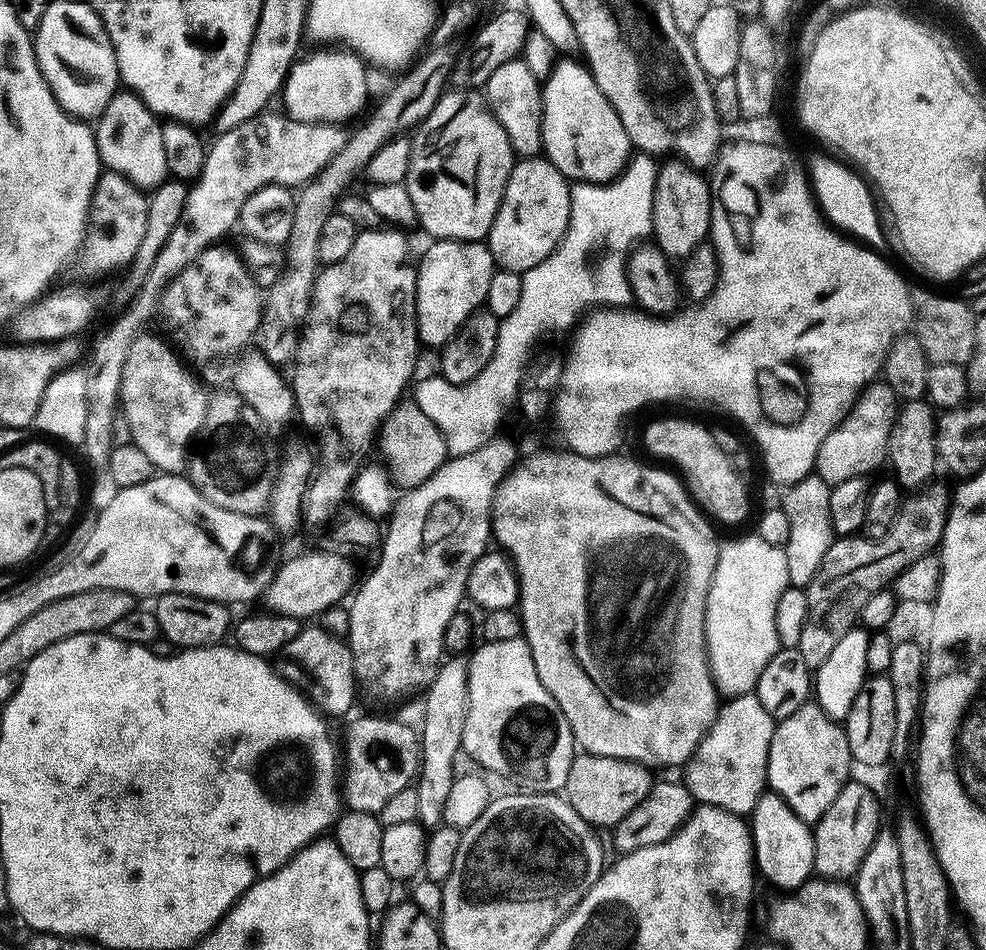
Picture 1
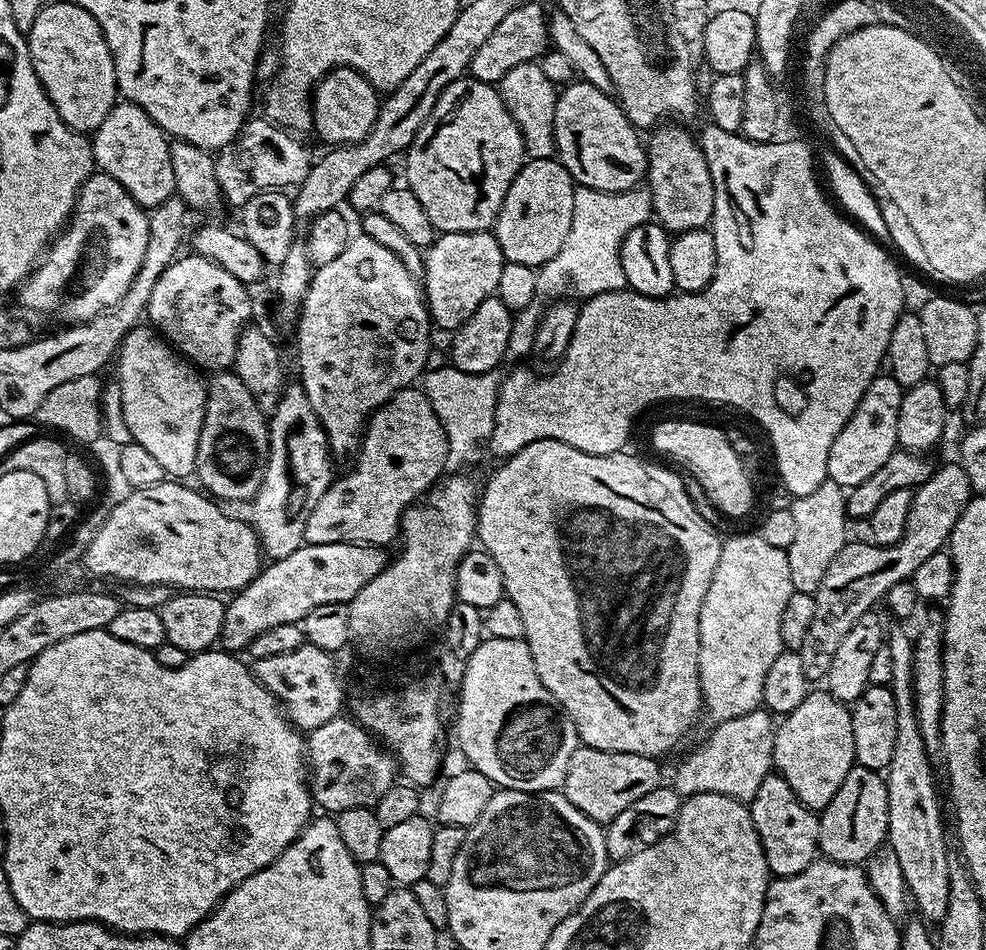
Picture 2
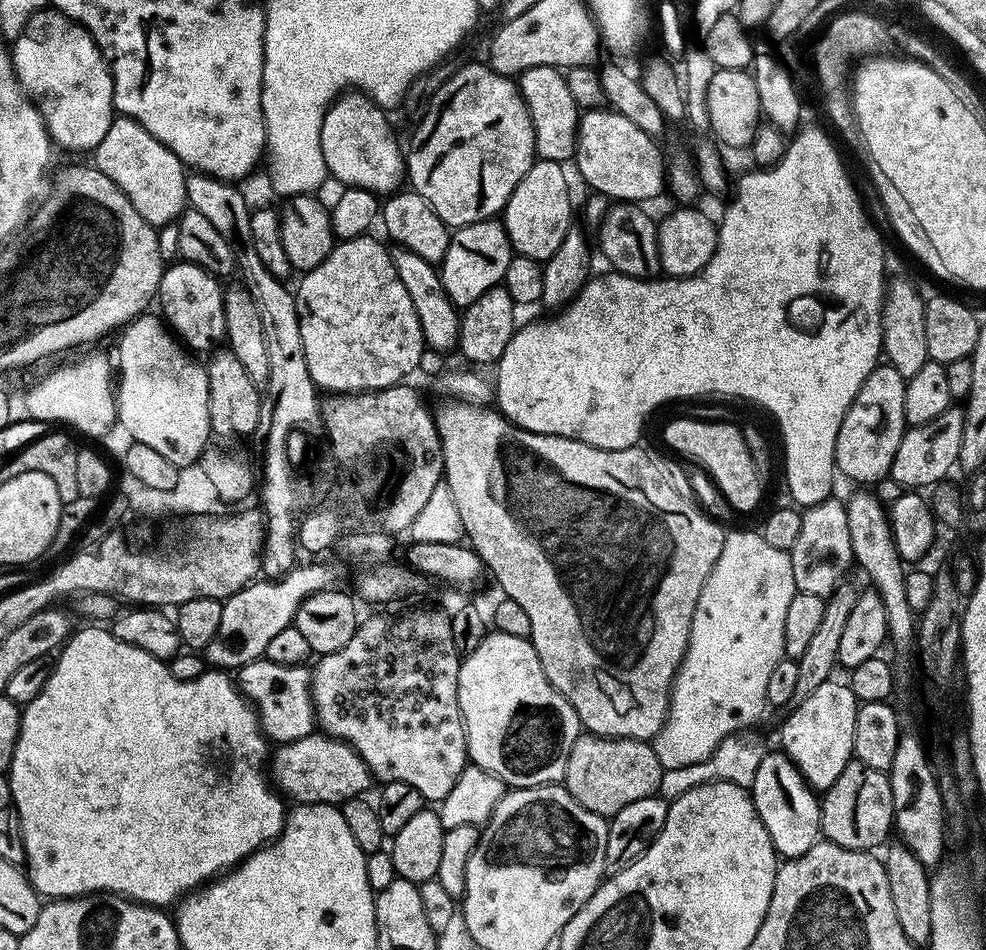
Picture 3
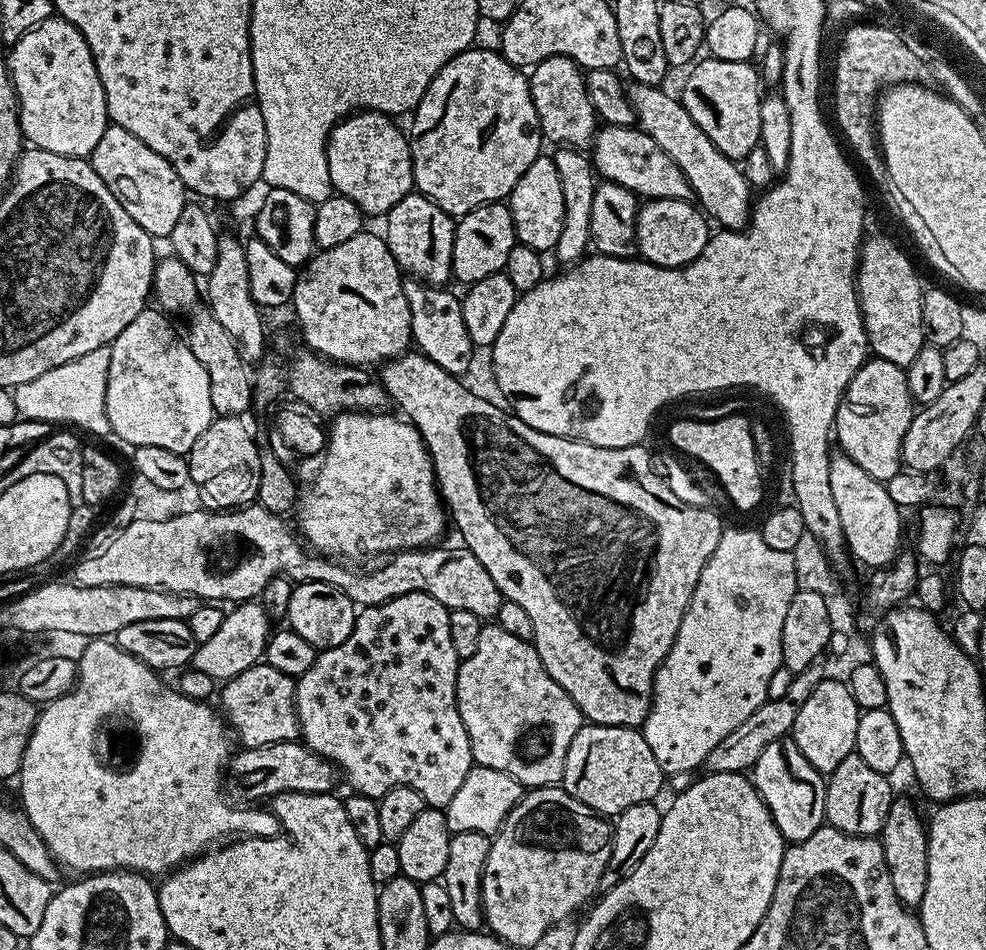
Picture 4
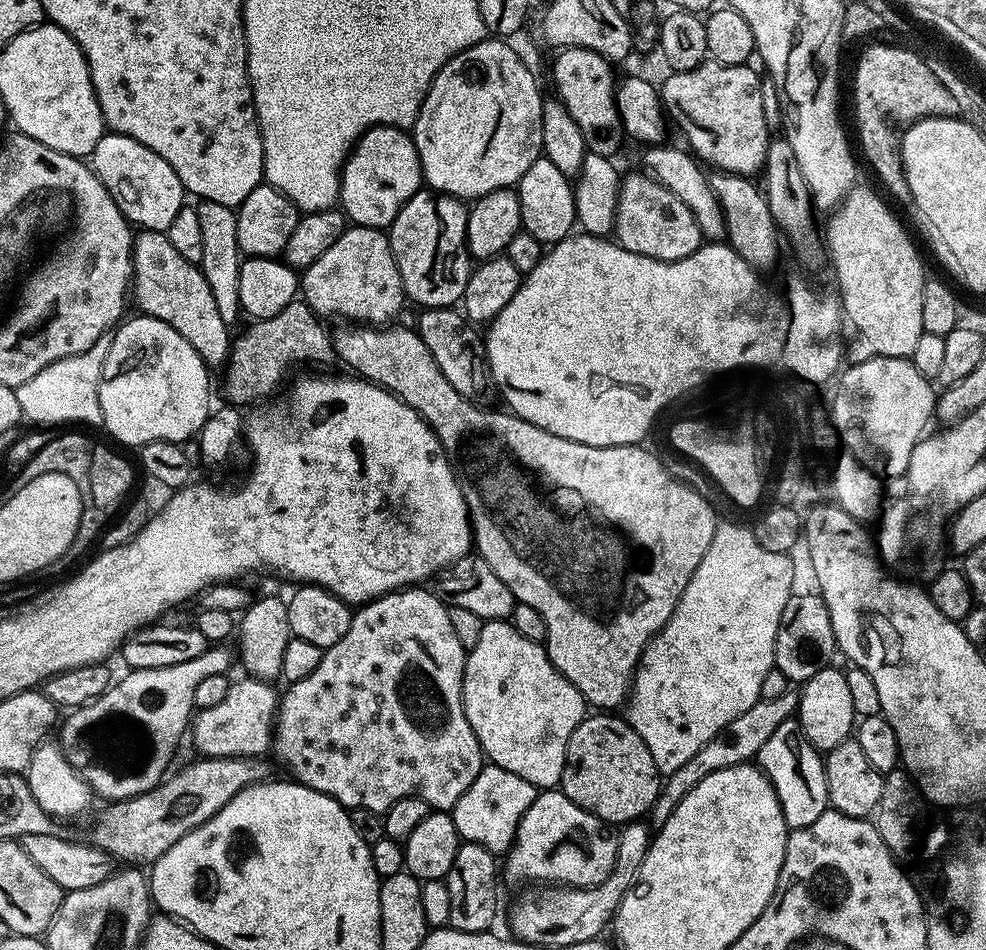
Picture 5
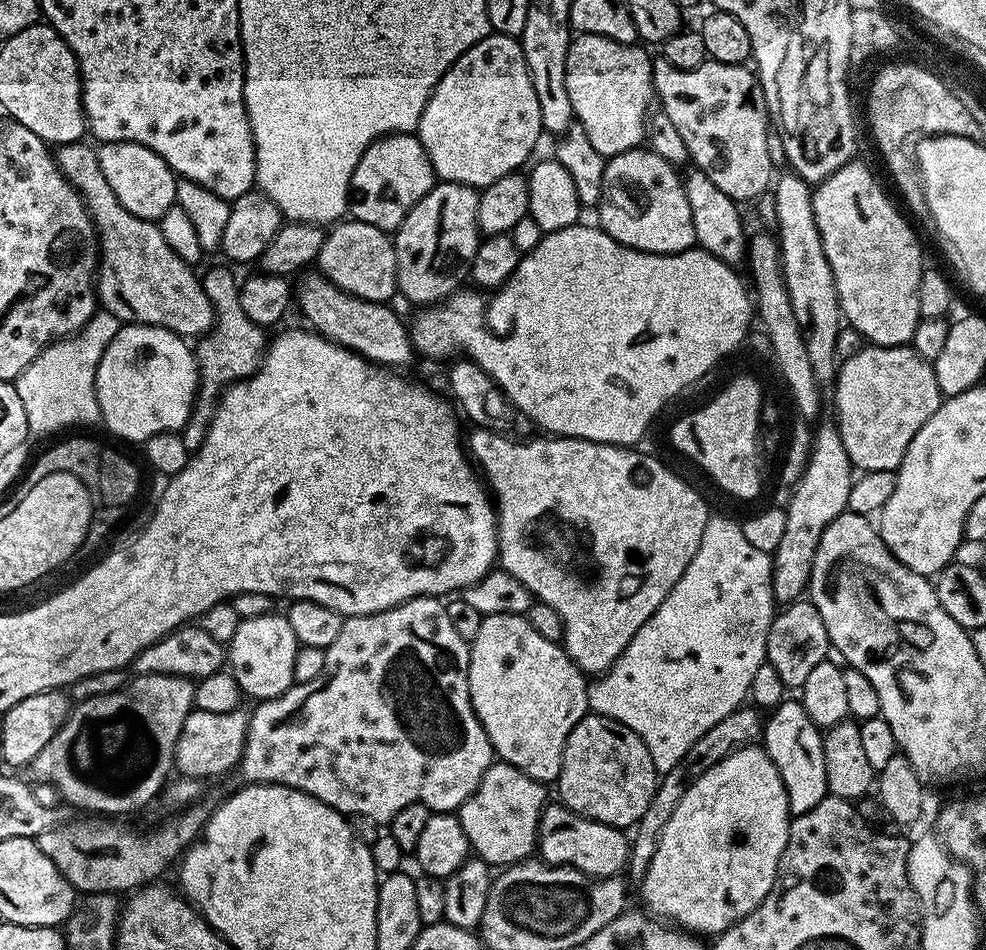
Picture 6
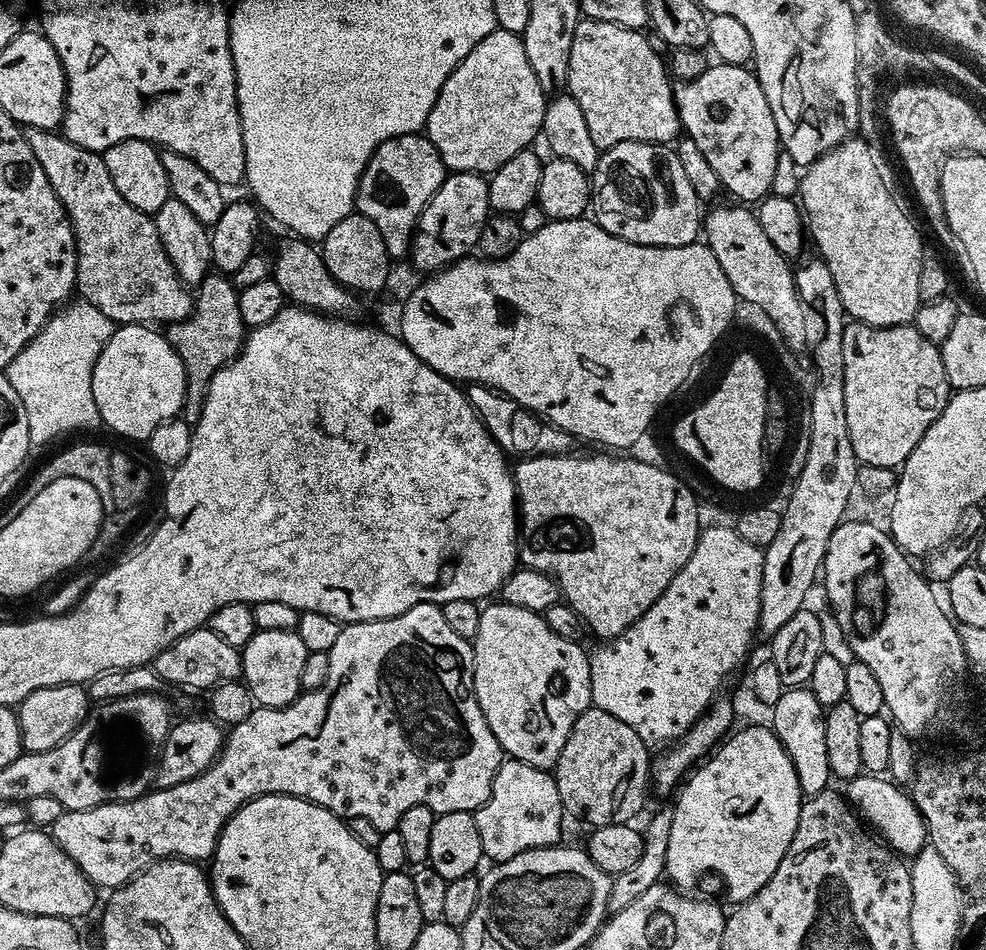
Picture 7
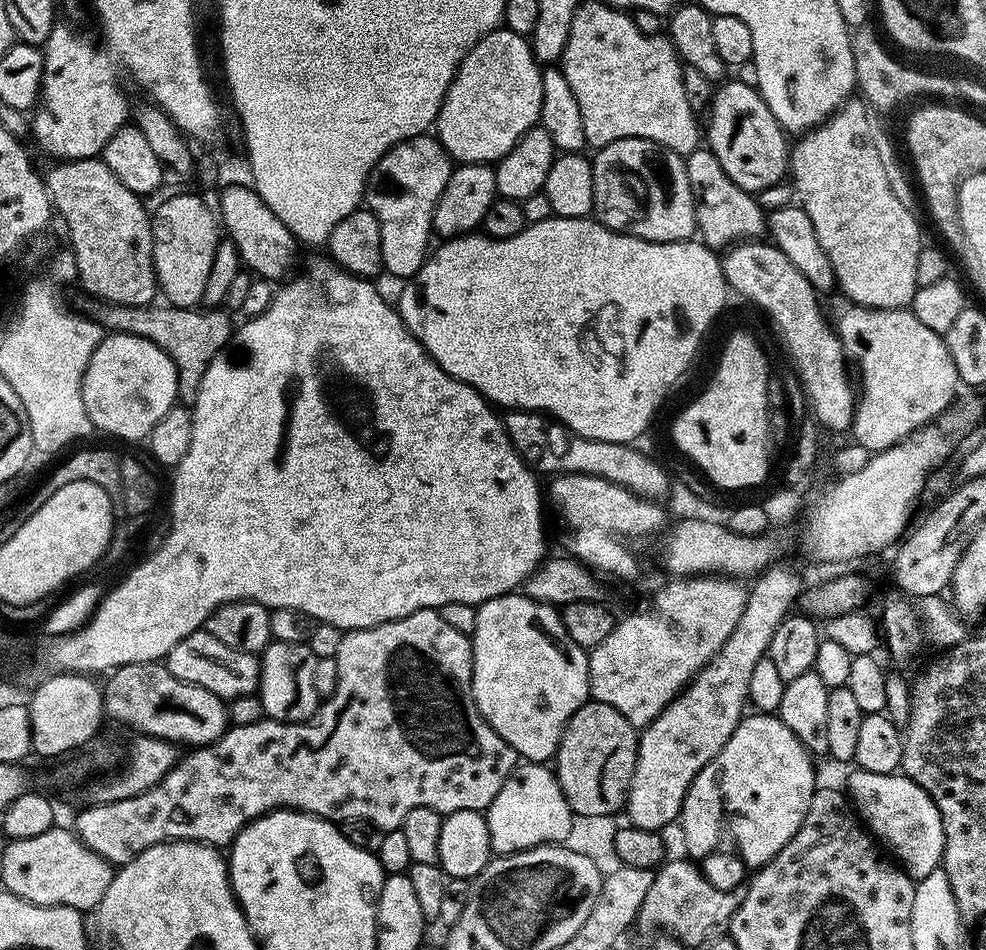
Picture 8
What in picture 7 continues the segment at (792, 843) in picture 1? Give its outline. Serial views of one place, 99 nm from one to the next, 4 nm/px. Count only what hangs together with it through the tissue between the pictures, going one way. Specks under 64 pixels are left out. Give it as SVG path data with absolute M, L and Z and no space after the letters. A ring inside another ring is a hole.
M807 686L787 689L776 704L771 705L772 733L782 742L794 770L798 774L798 786L805 797L825 791L829 787L828 780L833 779L830 762L826 755L826 726L824 725L824 705L814 698L812 689Z

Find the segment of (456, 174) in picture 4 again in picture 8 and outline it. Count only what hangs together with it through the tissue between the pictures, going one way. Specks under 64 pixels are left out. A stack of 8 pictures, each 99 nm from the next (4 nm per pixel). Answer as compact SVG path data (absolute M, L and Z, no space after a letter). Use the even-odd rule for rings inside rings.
M503 26L486 34L466 54L458 66L456 76L444 95L440 112L436 116L434 135L453 161L461 164L492 164L504 157L530 129L537 127L542 110L541 65L532 52L531 43L517 32Z

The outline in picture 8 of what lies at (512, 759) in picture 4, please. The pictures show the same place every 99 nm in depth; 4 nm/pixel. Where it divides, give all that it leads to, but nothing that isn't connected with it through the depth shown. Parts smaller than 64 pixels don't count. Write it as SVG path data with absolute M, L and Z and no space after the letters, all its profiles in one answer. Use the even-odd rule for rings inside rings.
M509 594L498 598L490 598L477 607L476 613L478 614L478 622L474 626L470 637L472 641L472 697L482 714L482 718L486 718L488 725L516 751L517 757L528 762L551 761L556 755L564 728L568 725L568 719L582 705L588 703L590 699L590 685L588 682L589 653L582 646L578 646L578 642L574 642L574 638L570 638L570 634L566 634L566 626L562 622L559 611L553 605L543 604L529 596Z

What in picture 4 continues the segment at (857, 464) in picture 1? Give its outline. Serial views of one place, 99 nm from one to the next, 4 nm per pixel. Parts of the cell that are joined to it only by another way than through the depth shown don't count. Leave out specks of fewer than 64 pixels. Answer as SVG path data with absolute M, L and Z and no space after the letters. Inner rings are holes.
M869 358L857 370L854 378L850 378L844 397L840 400L834 425L835 443L839 451L866 470L871 478L887 482L902 471L902 438L913 415L914 401L907 371L894 362Z

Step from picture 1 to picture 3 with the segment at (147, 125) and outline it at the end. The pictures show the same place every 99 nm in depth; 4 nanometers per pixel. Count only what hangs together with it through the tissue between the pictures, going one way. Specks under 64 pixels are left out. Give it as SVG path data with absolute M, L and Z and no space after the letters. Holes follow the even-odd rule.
M117 115L112 121L110 130L106 130L106 138L94 150L94 167L110 182L114 182L130 198L134 210L146 218L153 226L173 223L186 208L186 182L188 176L181 160L150 130L134 122L129 116Z

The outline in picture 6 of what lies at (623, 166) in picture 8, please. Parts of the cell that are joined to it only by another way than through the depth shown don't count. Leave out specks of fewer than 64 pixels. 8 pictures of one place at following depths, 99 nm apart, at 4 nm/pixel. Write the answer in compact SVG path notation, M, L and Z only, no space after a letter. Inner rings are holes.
M647 147L631 148L622 154L611 157L604 165L602 178L602 194L598 211L600 211L599 227L610 238L628 248L636 248L639 252L657 252L660 256L669 256L671 252L687 252L696 244L694 218L690 214L690 202L686 202L686 190L681 173L666 158L658 158Z

